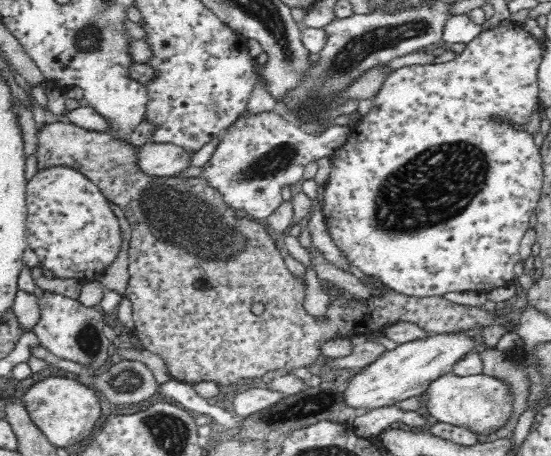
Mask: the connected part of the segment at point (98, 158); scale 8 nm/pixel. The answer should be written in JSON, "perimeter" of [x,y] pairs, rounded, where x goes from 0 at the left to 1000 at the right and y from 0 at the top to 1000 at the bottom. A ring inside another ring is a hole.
{"perimeter":[[[98,268],[76,272],[69,283],[69,325],[65,338],[71,351],[71,373],[87,371],[102,362],[120,362],[122,366],[132,366],[145,379],[160,388],[181,417],[183,423],[194,434],[198,443],[209,445],[221,456],[229,476],[225,489],[232,504],[236,504],[238,518],[234,520],[234,537],[230,542],[232,566],[232,621],[229,623],[229,638],[225,638],[225,654],[232,654],[232,660],[240,662],[240,686],[243,702],[243,735],[250,739],[250,750],[261,757],[263,765],[289,779],[301,796],[301,805],[307,814],[307,822],[316,833],[323,833],[334,840],[392,840],[392,844],[428,844],[428,840],[439,840],[445,831],[468,831],[490,814],[534,814],[534,809],[544,809],[544,805],[566,805],[584,779],[584,761],[595,752],[595,748],[606,748],[606,743],[617,743],[617,739],[642,739],[642,735],[682,735],[695,730],[701,717],[715,713],[715,708],[750,708],[757,713],[764,726],[773,726],[777,732],[829,728],[831,724],[866,721],[866,708],[873,708],[875,746],[889,761],[897,763],[904,746],[918,732],[922,726],[922,713],[911,706],[911,691],[889,689],[869,673],[833,669],[831,664],[820,664],[820,660],[809,658],[802,649],[786,651],[751,651],[744,647],[731,647],[721,643],[715,634],[704,629],[690,607],[672,601],[668,621],[661,616],[657,621],[661,632],[668,632],[673,638],[672,651],[664,656],[652,656],[644,651],[630,634],[615,629],[606,618],[588,625],[584,621],[584,643],[595,651],[595,671],[586,693],[570,693],[555,684],[552,664],[557,651],[559,614],[555,607],[541,610],[537,601],[526,594],[526,588],[515,575],[515,564],[508,557],[508,550],[501,544],[501,529],[486,513],[483,493],[479,487],[468,487],[465,480],[454,476],[432,476],[426,458],[408,441],[408,428],[401,423],[392,410],[387,410],[376,393],[368,388],[278,388],[276,382],[265,382],[254,366],[254,331],[249,320],[221,307],[200,289],[163,287],[145,279],[131,268]],[[465,664],[475,664],[479,669],[479,684],[474,691],[463,691],[457,684],[457,669]]]}

